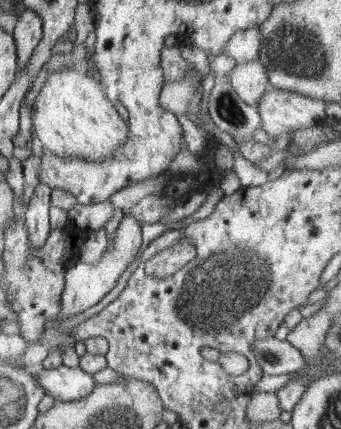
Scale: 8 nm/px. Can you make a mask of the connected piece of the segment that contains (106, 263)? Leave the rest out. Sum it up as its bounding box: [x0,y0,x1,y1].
[60,214,142,319]

